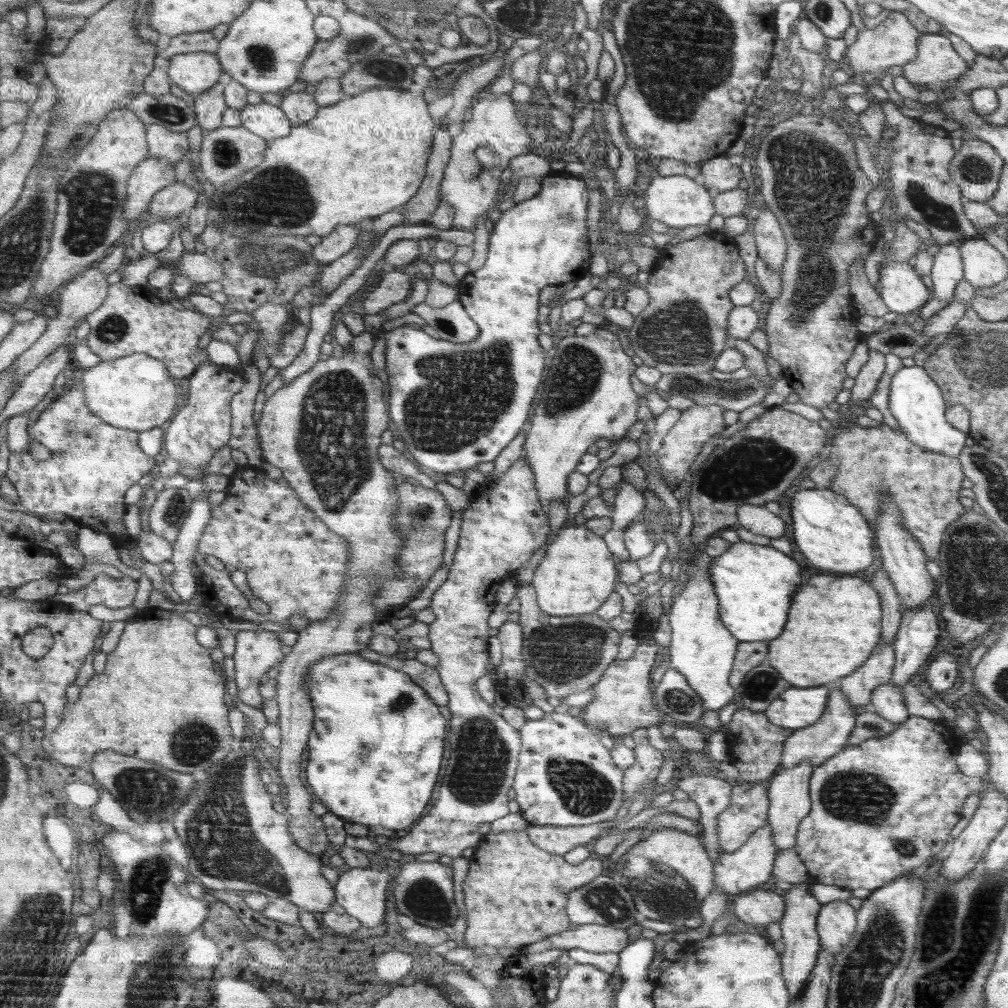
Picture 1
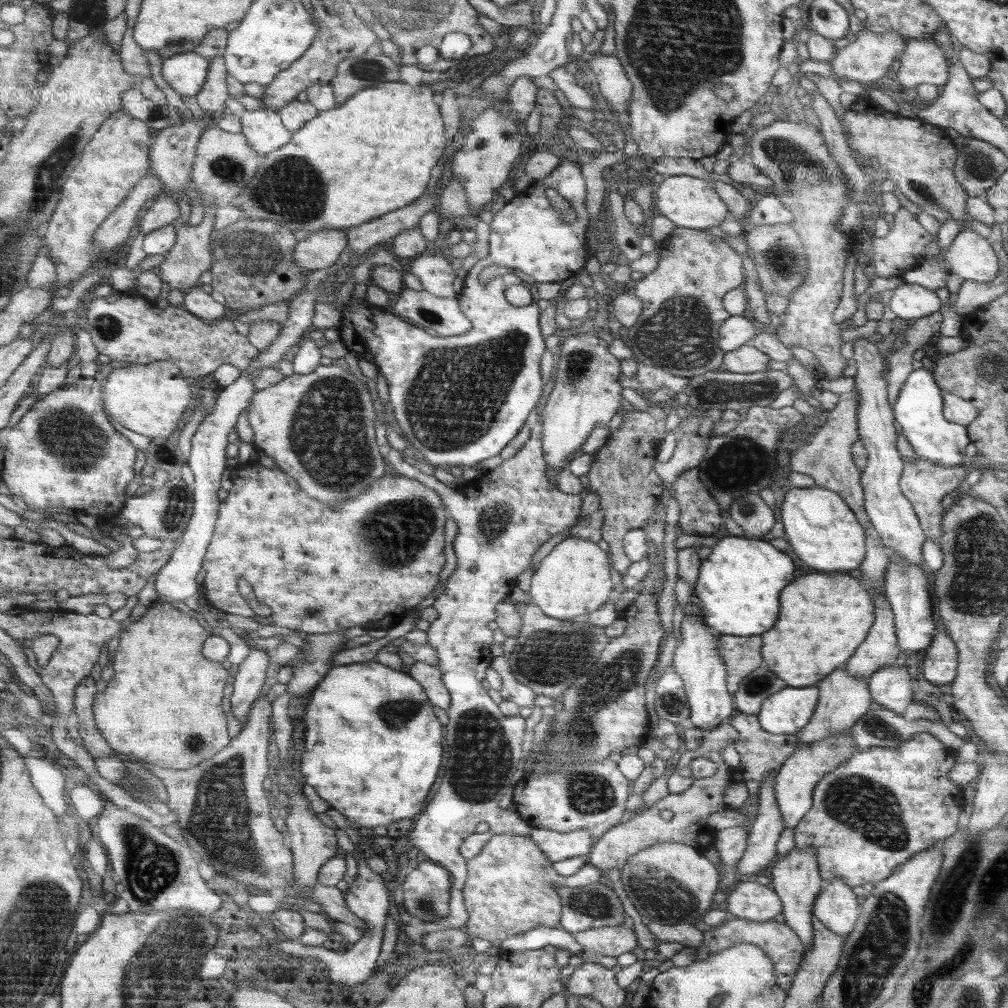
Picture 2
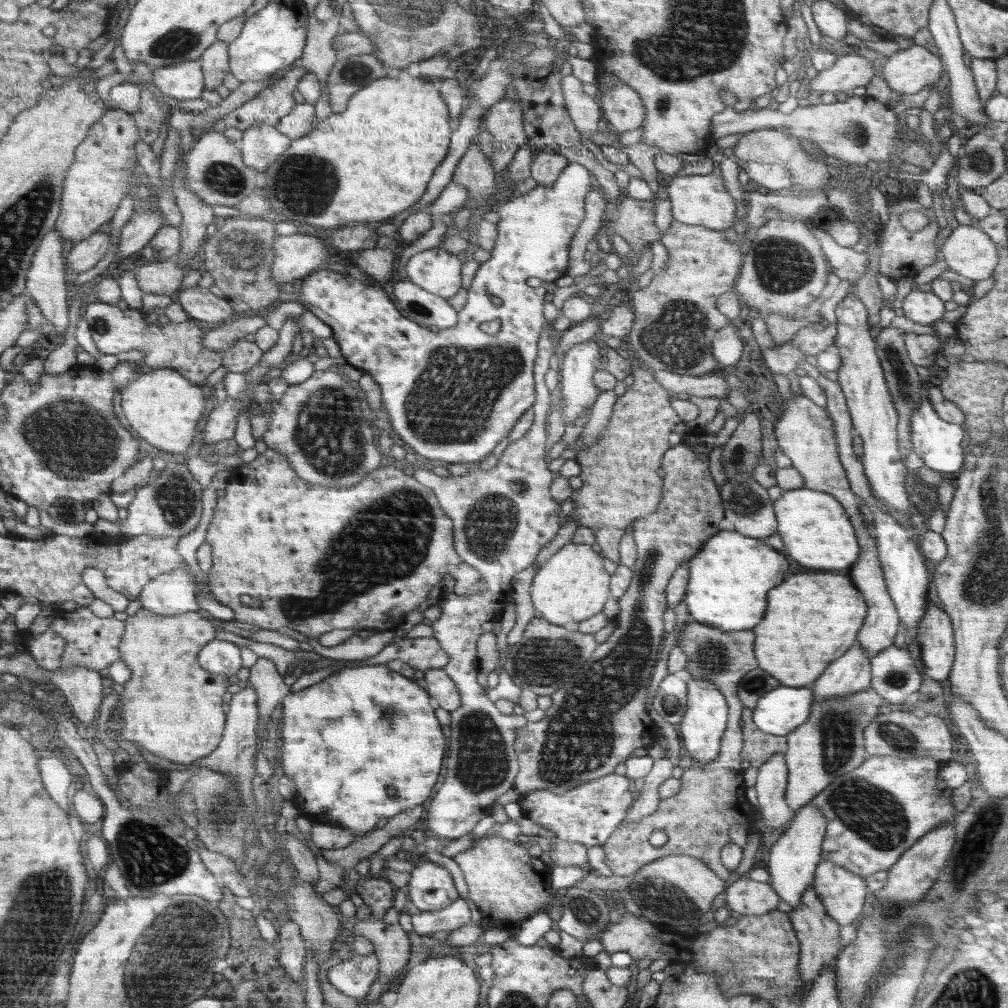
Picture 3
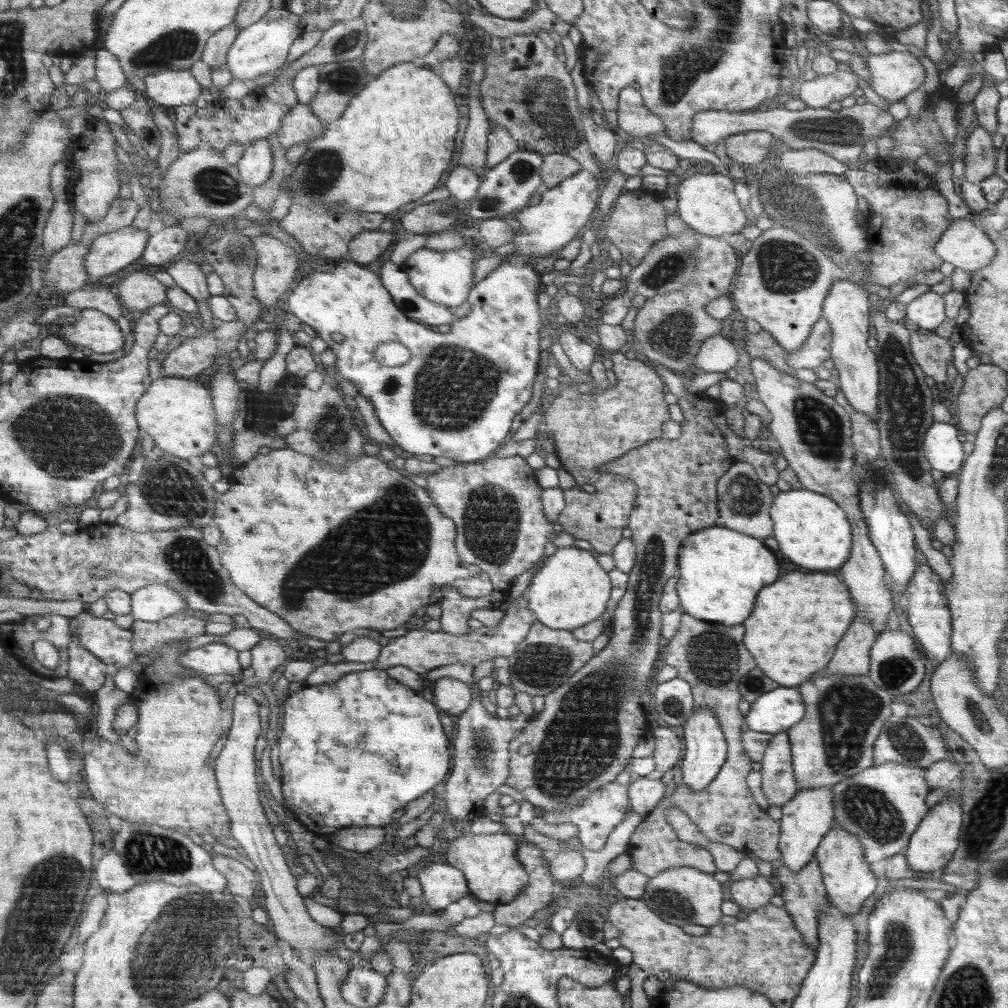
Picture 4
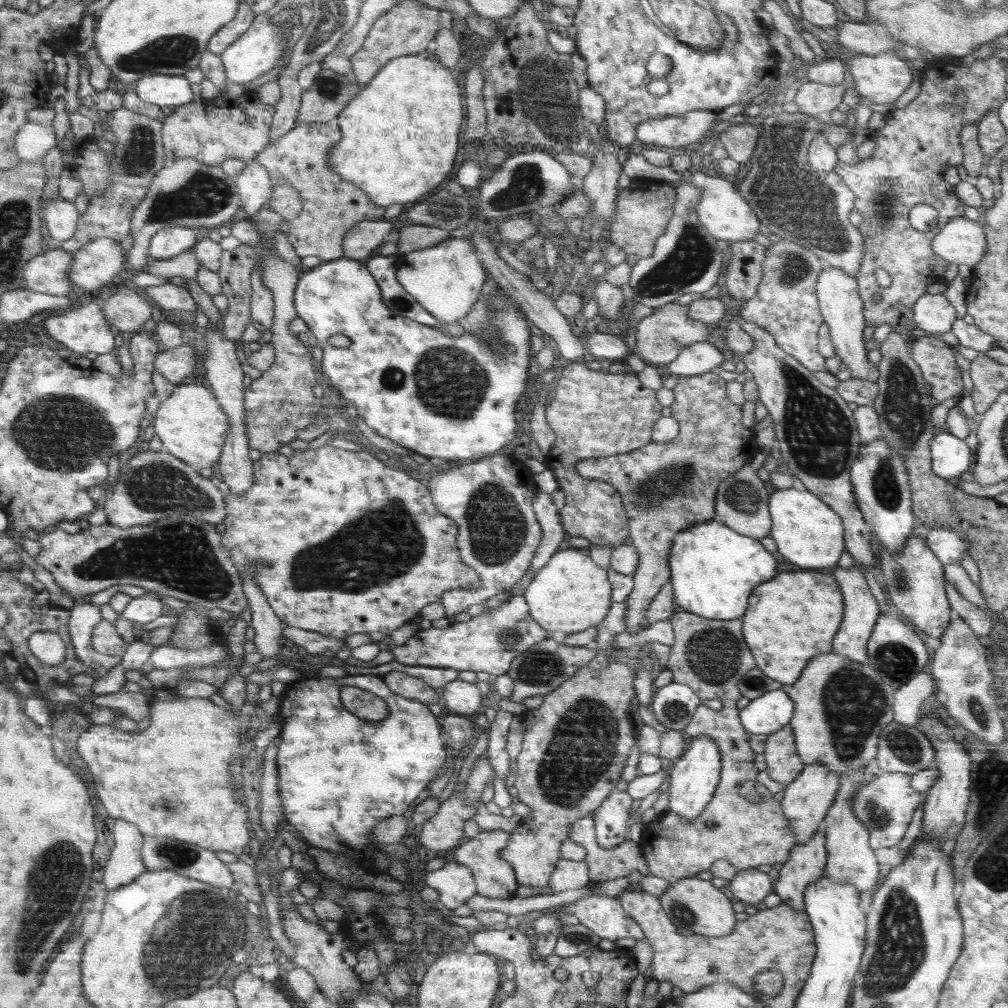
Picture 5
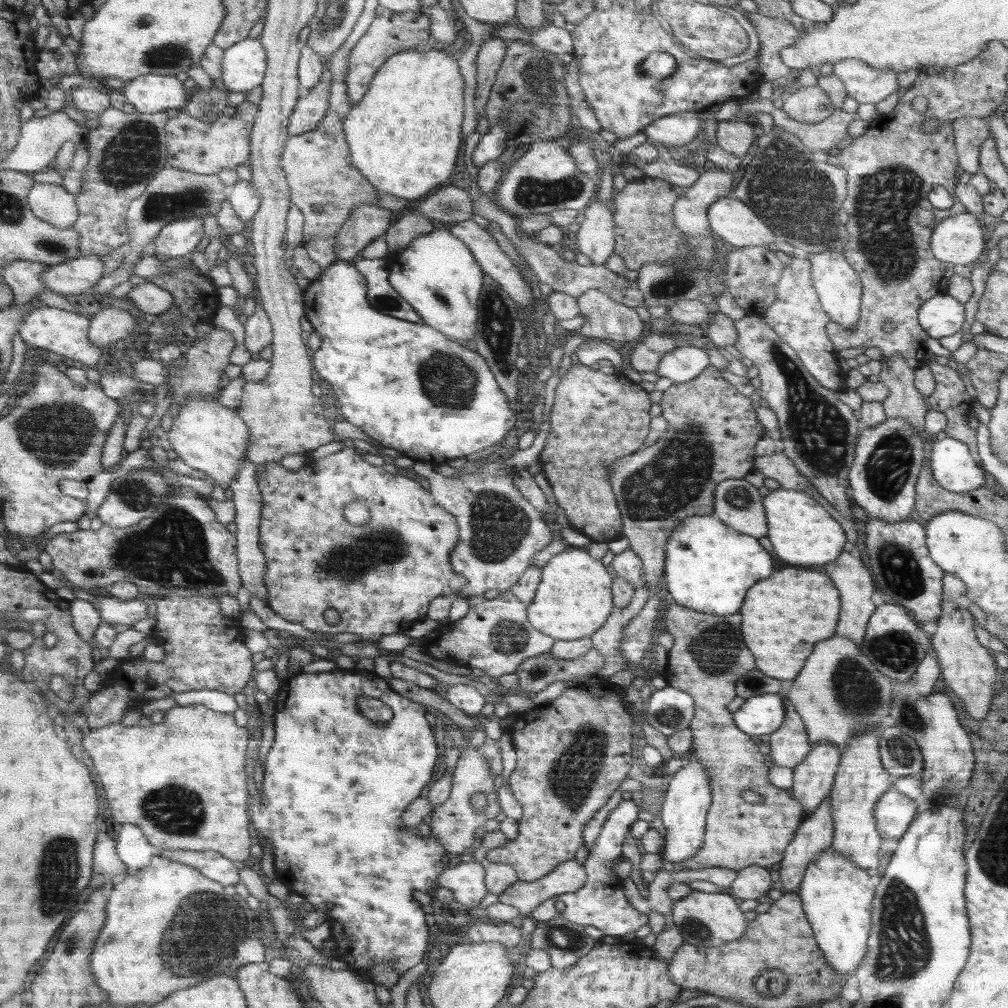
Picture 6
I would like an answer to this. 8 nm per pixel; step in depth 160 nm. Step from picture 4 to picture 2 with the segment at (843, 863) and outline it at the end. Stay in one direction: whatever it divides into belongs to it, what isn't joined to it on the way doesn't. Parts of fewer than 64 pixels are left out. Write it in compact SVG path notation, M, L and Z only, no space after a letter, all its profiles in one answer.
M842 877L825 882L824 890L813 906L814 918L842 936L853 930L860 910L858 896L852 887L846 886Z

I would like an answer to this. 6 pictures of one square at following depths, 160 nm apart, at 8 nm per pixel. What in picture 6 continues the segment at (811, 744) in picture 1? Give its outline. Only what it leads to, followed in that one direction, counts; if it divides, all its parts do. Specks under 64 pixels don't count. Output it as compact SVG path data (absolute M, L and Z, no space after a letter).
M848 551L842 552L836 561L829 562L822 568L826 570L826 574L830 578L834 578L834 582L838 582L838 590L842 590L842 610L841 621L838 622L838 635L853 640L854 644L860 648L870 616L874 614L874 609L877 607L872 601L872 594L877 590L871 572L864 567L860 558L850 555Z

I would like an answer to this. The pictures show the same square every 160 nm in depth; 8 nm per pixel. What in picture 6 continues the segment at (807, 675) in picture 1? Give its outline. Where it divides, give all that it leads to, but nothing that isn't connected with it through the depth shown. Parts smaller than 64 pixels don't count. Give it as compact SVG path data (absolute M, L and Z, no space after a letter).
M804 566L800 568L784 568L774 578L766 578L746 594L746 606L742 606L742 634L746 646L754 650L754 658L758 658L758 668L785 684L793 681L804 668L804 660L814 650L814 644L820 640L830 638L836 632L838 624L838 612L840 610L840 598L838 590L834 588L829 575L822 574L818 570L808 570Z

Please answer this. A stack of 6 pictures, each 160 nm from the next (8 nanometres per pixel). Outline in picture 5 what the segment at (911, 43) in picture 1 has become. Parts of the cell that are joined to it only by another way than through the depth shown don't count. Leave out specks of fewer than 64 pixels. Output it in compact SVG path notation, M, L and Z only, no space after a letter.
M802 80L798 84L798 93L793 101L798 104L798 108L804 114L829 115L842 102L846 87L845 83L830 86Z

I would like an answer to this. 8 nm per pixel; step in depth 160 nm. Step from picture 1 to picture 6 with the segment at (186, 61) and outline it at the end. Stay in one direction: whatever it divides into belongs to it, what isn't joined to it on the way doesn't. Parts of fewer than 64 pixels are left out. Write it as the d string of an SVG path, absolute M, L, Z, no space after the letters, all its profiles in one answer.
M153 74L126 83L124 94L136 111L156 113L179 108L186 102L186 90L175 75Z

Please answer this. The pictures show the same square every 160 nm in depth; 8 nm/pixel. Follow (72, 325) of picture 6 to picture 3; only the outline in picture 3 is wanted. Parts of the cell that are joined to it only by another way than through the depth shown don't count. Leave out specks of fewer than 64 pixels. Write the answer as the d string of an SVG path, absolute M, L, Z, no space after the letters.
M99 300L89 305L86 304L86 310L82 315L84 322L90 326L92 333L92 340L96 343L99 353L101 354L114 354L118 355L121 352L129 352L132 350L141 351L144 353L144 358L140 363L151 367L152 369L174 369L184 376L189 382L206 383L208 377L219 368L226 368L230 373L244 373L244 370L254 368L254 365L262 358L262 350L260 347L255 346L252 342L247 342L244 338L236 341L236 345L225 349L224 351L212 351L206 349L202 342L205 341L206 332L202 332L198 327L197 321L191 318L184 322L169 322L166 325L146 325L146 315L140 310L128 308L122 311L114 304L106 304Z

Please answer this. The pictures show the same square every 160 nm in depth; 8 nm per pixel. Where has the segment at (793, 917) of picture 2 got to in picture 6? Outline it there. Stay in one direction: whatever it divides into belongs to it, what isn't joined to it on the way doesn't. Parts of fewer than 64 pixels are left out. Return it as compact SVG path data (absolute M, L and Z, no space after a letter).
M820 741L810 749L805 760L793 768L792 794L801 802L804 815L814 814L832 792L840 764L838 746L830 741Z

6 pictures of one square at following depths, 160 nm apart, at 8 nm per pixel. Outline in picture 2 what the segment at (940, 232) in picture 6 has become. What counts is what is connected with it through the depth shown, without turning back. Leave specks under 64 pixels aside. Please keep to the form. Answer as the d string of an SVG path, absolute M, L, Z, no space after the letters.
M965 227L956 238L949 244L943 258L948 262L950 272L958 274L963 280L989 283L994 280L998 272L998 257L986 237L976 233L972 228Z

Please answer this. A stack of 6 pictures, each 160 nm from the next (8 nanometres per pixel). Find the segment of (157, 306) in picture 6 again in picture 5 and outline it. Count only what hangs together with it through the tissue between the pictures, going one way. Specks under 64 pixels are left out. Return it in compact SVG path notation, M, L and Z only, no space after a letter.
M167 282L159 286L142 287L142 292L154 304L166 310L195 310L196 300L187 288Z

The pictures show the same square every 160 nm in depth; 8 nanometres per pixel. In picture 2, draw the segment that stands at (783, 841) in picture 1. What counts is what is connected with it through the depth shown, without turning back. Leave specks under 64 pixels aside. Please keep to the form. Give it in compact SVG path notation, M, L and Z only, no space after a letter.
M851 731L839 735L829 736L814 741L813 743L798 743L795 751L784 761L778 769L775 795L781 810L782 820L786 829L794 829L804 820L804 816L812 809L813 793L816 786L841 764L852 756L857 750Z

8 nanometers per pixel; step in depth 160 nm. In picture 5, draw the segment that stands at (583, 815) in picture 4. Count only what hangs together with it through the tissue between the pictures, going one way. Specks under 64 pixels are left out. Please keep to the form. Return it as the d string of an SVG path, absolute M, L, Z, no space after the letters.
M613 790L592 813L596 844L600 848L612 849L626 840L630 797L626 791Z

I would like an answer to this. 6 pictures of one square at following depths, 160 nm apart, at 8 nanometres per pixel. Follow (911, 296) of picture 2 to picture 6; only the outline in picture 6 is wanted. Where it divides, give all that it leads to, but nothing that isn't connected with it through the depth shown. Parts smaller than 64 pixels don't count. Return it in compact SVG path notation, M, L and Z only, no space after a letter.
M947 292L923 302L917 315L920 326L933 339L956 334L966 320L964 305Z

